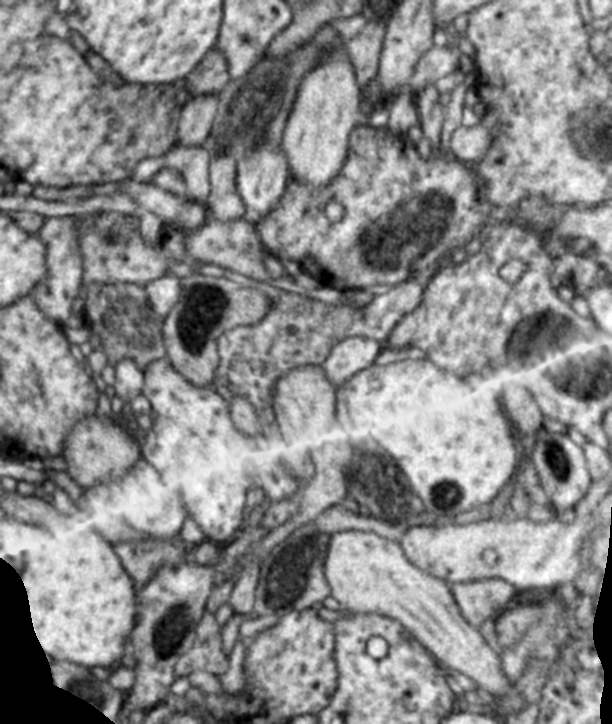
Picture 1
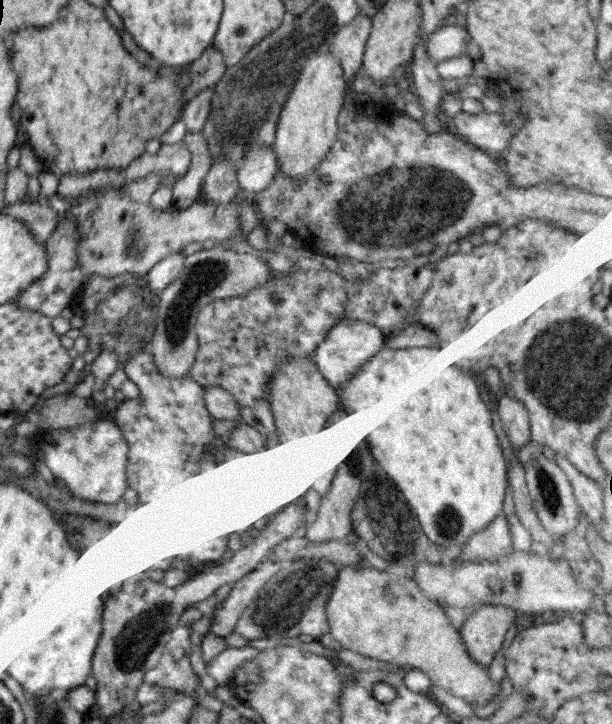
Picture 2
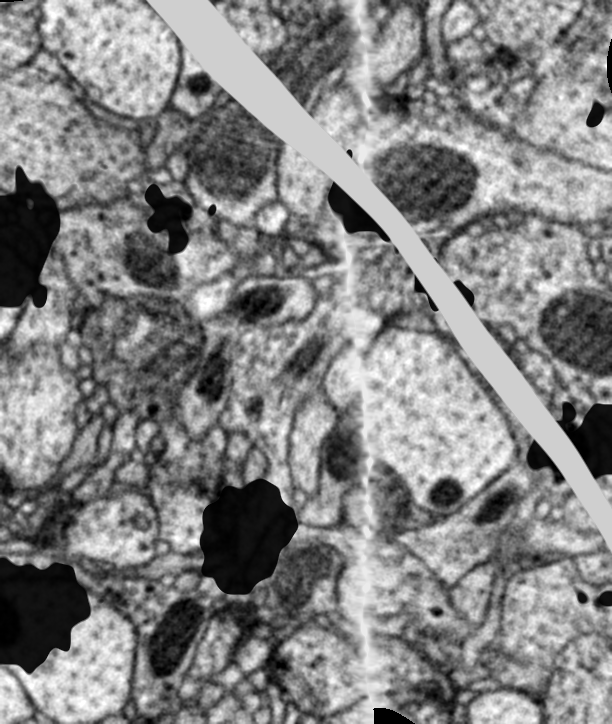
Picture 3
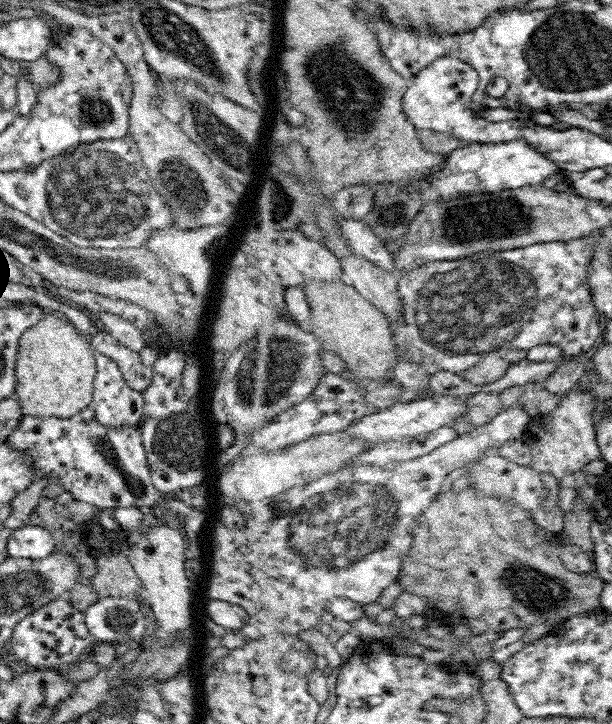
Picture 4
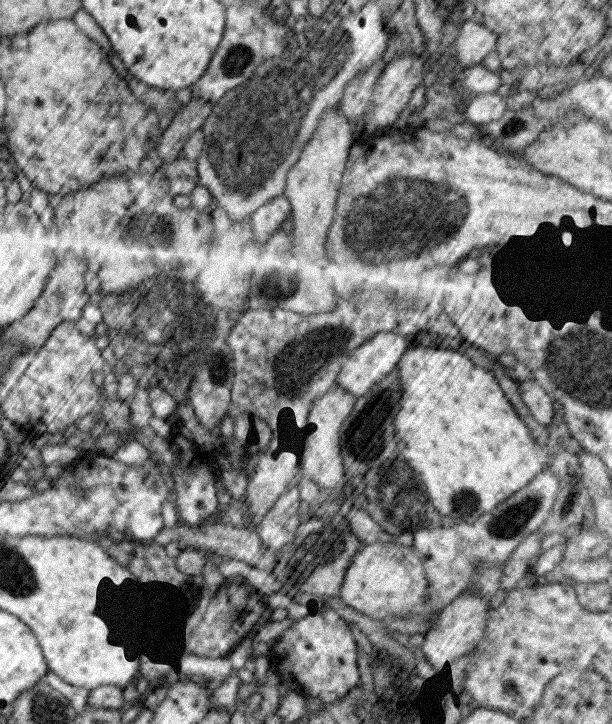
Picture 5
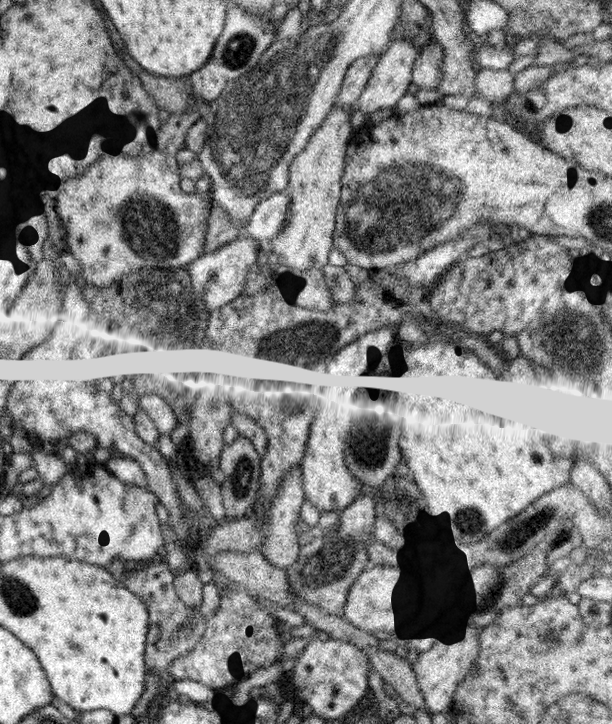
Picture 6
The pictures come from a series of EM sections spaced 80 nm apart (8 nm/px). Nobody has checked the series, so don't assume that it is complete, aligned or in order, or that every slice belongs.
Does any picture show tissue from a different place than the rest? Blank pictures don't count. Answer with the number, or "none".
4

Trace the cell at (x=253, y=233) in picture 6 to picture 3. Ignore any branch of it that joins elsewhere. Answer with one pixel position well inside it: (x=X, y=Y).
(x=270, y=220)

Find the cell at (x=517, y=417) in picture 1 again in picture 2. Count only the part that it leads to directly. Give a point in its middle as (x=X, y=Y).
(x=515, y=420)

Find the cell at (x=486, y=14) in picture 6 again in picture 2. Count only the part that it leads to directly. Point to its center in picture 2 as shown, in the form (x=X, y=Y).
(x=450, y=42)

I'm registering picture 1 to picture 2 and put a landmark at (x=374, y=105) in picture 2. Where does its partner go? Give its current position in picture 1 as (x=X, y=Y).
(x=385, y=129)

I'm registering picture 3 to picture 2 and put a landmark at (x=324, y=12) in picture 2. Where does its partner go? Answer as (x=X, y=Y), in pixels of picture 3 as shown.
(x=334, y=30)

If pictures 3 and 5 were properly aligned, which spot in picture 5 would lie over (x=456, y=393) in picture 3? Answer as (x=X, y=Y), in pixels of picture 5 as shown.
(x=478, y=406)

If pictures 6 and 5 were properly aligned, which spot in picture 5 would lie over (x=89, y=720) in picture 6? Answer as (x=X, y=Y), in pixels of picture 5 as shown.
(x=91, y=702)

